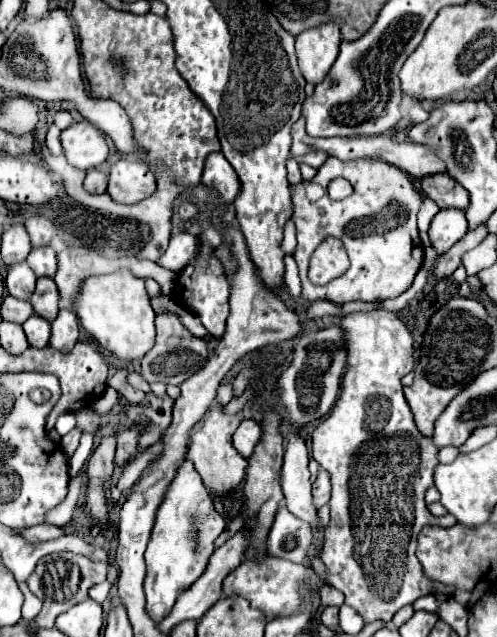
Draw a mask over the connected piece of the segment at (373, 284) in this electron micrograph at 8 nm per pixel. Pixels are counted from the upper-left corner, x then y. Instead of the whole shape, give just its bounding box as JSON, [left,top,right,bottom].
[292,157,424,305]

